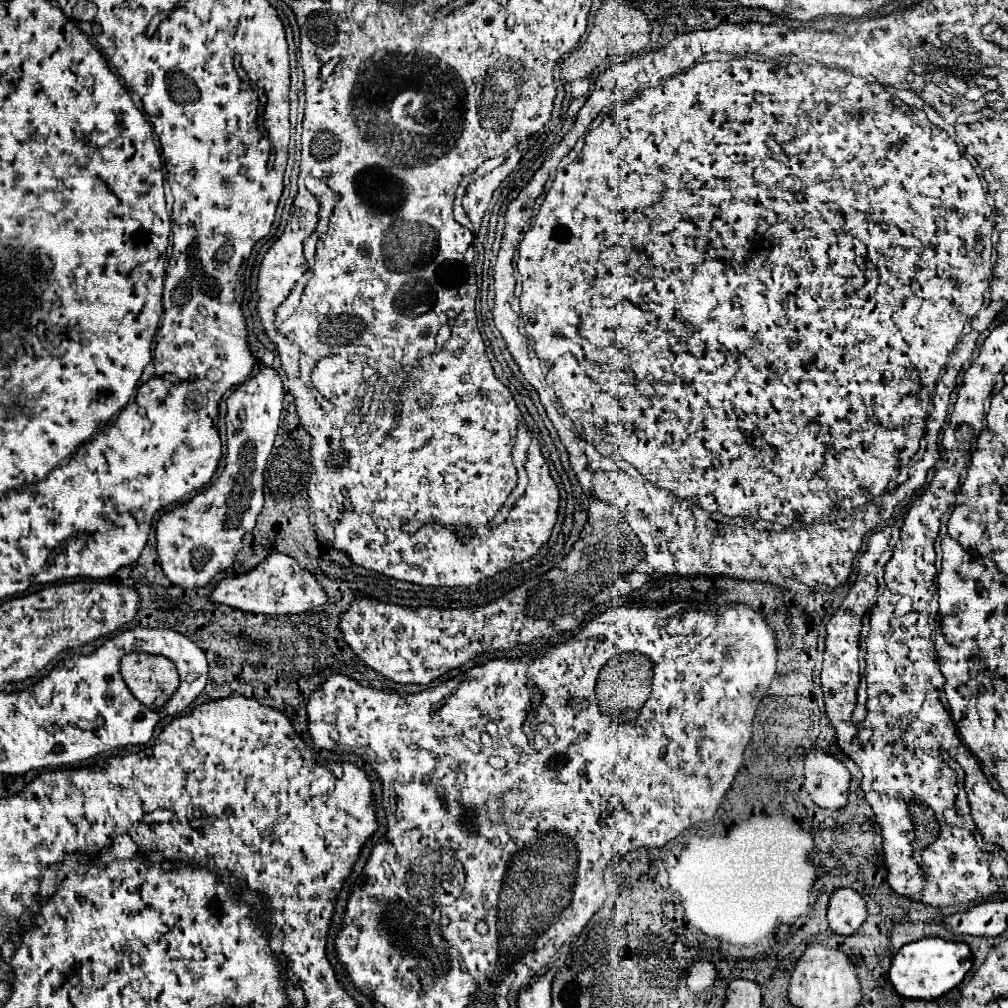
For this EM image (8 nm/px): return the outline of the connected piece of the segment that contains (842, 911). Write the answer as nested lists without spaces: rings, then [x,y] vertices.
[[[838,889],[830,897],[828,925],[836,935],[852,935],[866,919],[866,903],[854,889]]]

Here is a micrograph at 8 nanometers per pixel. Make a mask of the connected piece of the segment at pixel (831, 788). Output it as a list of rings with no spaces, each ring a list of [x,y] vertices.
[[[812,749],[806,755],[806,785],[812,801],[830,811],[840,811],[848,803],[850,773],[842,761],[826,751]]]

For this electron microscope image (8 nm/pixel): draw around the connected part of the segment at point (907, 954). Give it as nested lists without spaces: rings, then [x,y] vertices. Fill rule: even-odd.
[[[922,939],[904,945],[892,959],[888,969],[888,981],[894,991],[904,999],[924,999],[932,1001],[954,989],[968,969],[972,967],[970,947],[966,943],[954,943],[944,939]]]

